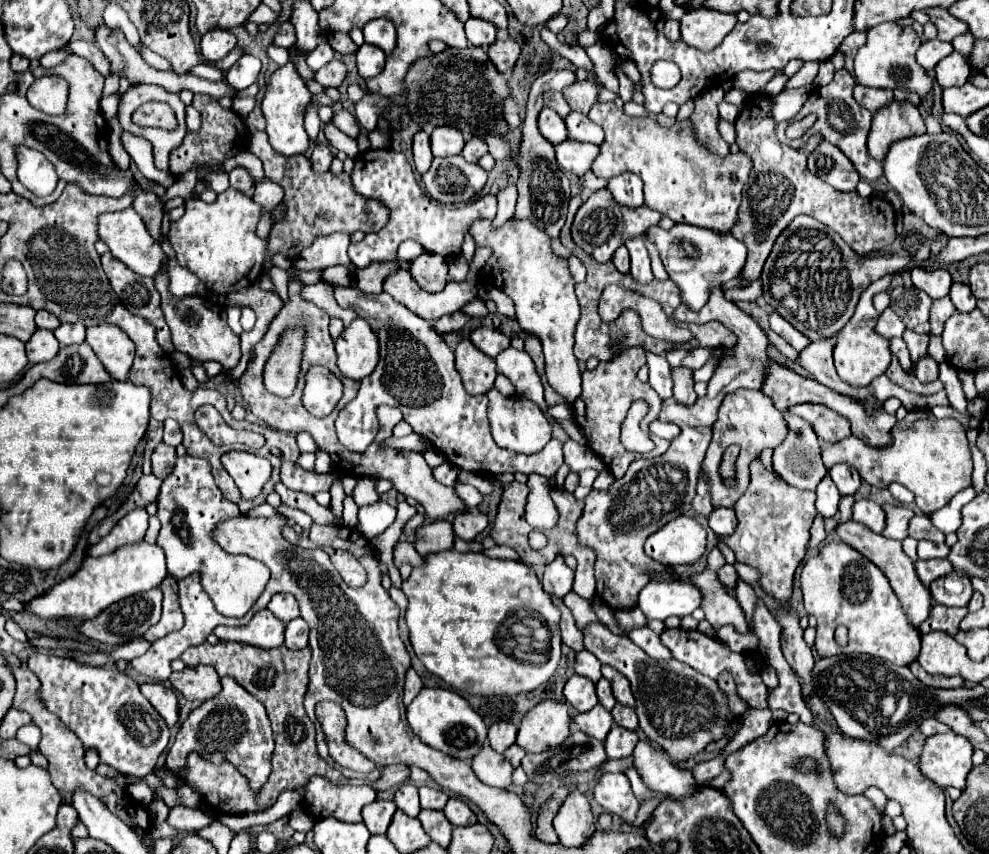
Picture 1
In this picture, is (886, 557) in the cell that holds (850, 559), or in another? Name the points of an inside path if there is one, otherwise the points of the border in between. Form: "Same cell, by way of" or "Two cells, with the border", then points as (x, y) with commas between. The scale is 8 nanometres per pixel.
Two cells, with the border (841, 541), (857, 550), (857, 552), (861, 552), (867, 560), (870, 560), (881, 570), (889, 579), (903, 609)

